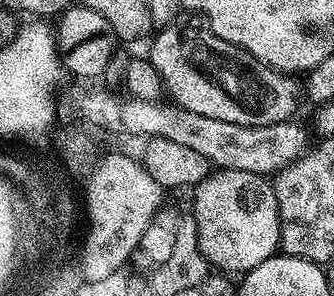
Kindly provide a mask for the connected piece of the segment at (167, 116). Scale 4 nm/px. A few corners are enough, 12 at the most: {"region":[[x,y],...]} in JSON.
{"region":[[98,92],[91,122],[269,177],[308,148],[295,122],[236,126],[173,102]]}

